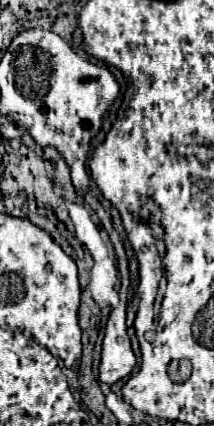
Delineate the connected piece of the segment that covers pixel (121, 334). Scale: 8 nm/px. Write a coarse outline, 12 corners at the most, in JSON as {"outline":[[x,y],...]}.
{"outline":[[99,219],[115,247],[121,303],[111,311],[103,339],[99,379],[107,385],[127,377],[135,365],[125,309],[129,269],[111,219]]}

